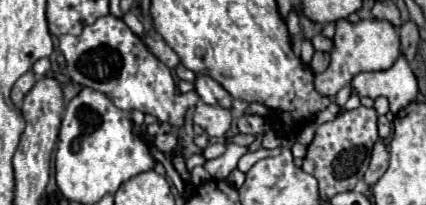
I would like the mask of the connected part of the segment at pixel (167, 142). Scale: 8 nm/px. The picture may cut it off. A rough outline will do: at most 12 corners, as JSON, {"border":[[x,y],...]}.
{"border":[[172,133],[158,134],[154,145],[170,153],[177,143]]}

